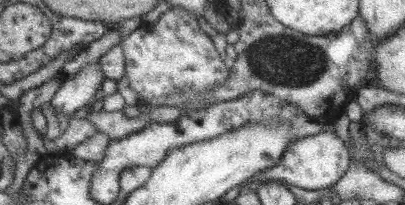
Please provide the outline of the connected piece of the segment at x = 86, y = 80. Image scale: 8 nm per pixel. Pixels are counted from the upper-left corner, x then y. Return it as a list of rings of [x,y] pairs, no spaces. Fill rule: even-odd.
[[[100,62],[86,66],[74,78],[66,78],[52,100],[53,107],[58,113],[74,115],[95,100],[102,86],[105,86],[106,80]]]

